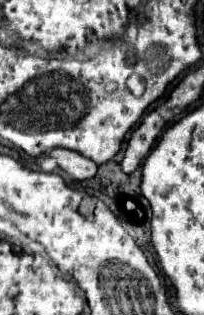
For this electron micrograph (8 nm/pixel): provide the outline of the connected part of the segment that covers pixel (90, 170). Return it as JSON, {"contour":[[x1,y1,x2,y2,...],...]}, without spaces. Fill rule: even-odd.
{"contour":[[54,148,54,150,50,152,50,156,56,158,58,166,60,166,68,176,72,176,72,178,78,180,78,182,82,182,82,180,90,180,90,178,96,176,98,166,96,166,92,160,84,158,82,154,74,152,74,150]]}

